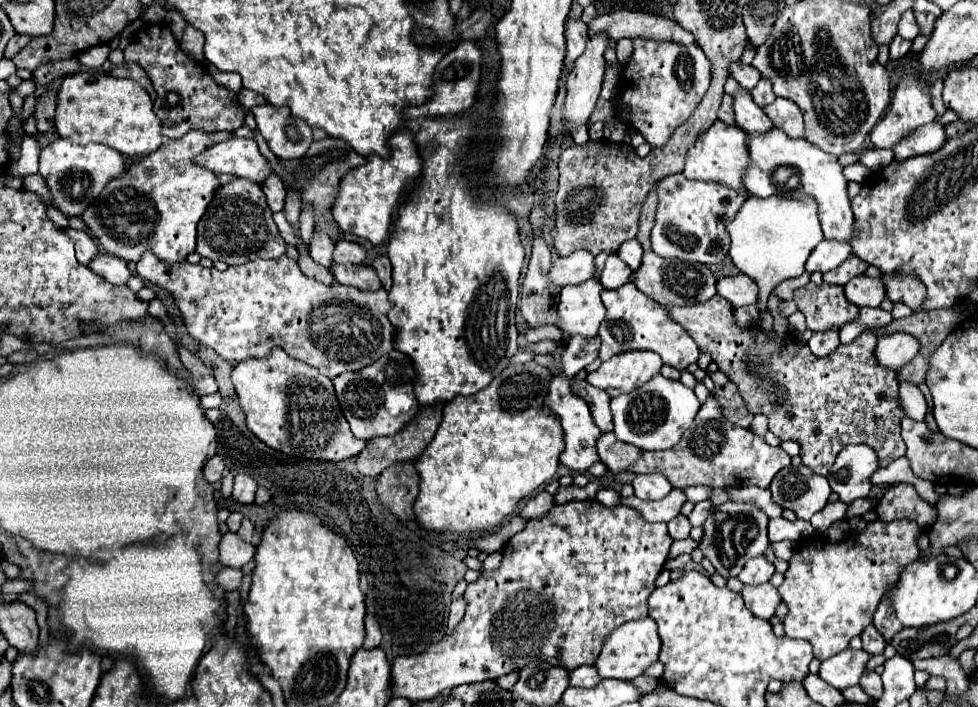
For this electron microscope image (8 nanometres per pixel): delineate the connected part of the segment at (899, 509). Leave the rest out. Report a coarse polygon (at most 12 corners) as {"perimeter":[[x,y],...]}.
{"perimeter":[[897,483],[875,509],[879,521],[909,519],[933,527],[935,505]]}

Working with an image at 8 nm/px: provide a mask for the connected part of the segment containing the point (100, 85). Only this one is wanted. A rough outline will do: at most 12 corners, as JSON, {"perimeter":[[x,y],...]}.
{"perimeter":[[63,79],[55,127],[131,159],[163,145],[149,93],[131,79]]}

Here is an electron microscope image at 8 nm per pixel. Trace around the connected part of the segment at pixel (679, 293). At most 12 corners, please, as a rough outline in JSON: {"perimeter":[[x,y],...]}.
{"perimeter":[[657,185],[645,197],[635,285],[661,307],[715,295],[707,265],[661,259],[651,249]]}

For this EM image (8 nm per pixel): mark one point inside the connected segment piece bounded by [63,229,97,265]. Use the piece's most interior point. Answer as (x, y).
(85, 247)

